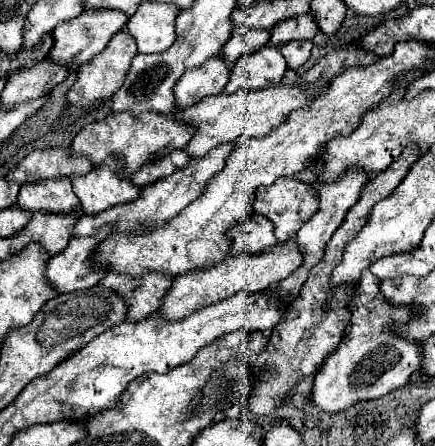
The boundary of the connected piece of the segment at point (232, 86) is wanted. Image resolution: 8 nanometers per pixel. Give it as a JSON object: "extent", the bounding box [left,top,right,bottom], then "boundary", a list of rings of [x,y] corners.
{"extent":[225,46,287,94],"boundary":[[[263,46],[255,52],[249,52],[233,66],[225,92],[233,94],[241,88],[247,88],[247,90],[271,88],[281,82],[285,70],[287,70],[287,62],[279,52],[279,48]]]}

